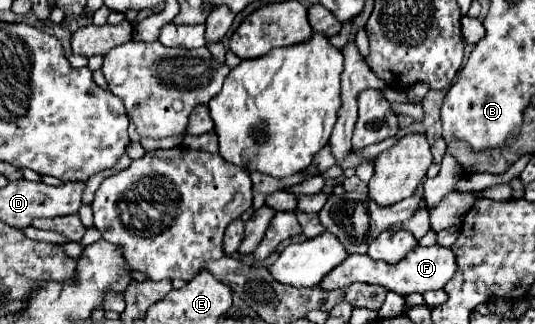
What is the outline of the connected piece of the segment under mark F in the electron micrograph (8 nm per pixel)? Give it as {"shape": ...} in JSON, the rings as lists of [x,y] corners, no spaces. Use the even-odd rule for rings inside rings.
{"shape":[[[417,245],[405,259],[401,259],[399,265],[373,261],[369,255],[347,255],[347,259],[339,263],[339,267],[329,271],[329,275],[321,279],[319,287],[323,291],[333,291],[353,283],[369,283],[369,285],[381,285],[387,291],[395,291],[399,295],[411,295],[411,293],[425,293],[431,289],[443,289],[443,285],[453,277],[455,271],[457,271],[457,263],[453,259],[451,249],[439,245],[431,245],[431,247]]]}

